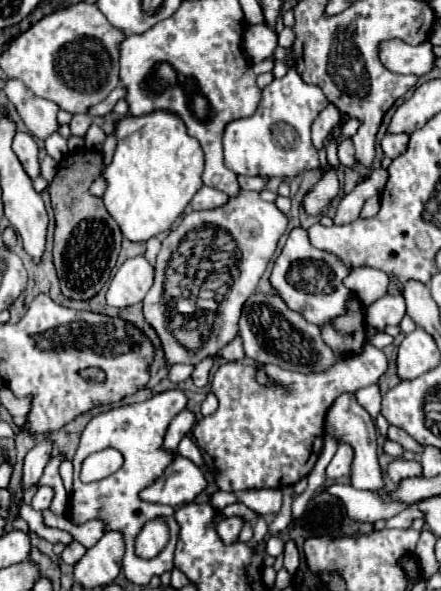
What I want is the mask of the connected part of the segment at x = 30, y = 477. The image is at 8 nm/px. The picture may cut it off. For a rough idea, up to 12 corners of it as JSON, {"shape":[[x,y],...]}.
{"shape":[[44,438],[26,454],[24,476],[26,486],[40,480],[50,460],[52,440]]}

